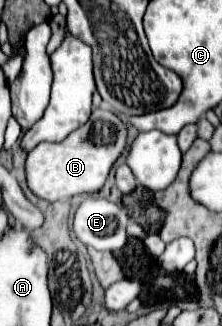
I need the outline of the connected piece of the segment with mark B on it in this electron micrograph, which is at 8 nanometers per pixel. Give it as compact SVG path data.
M96 108L90 120L82 124L82 128L70 132L66 140L58 144L42 142L28 152L26 164L24 164L26 184L34 196L48 202L68 200L74 194L98 192L104 186L114 160L120 154L124 154L126 146L128 146L126 122L120 116L112 114L110 110Z

